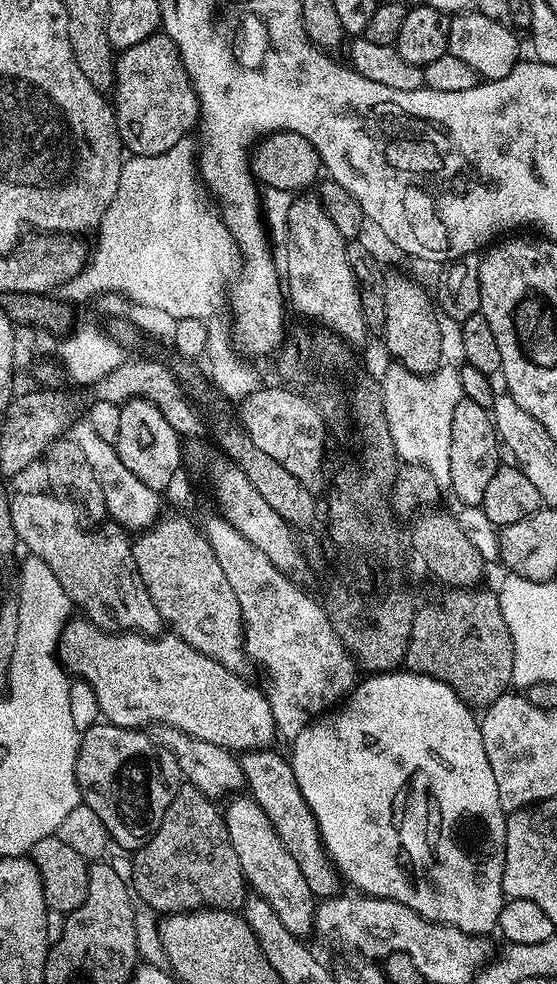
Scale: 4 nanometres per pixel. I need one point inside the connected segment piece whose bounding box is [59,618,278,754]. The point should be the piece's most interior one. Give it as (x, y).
(137, 679)

